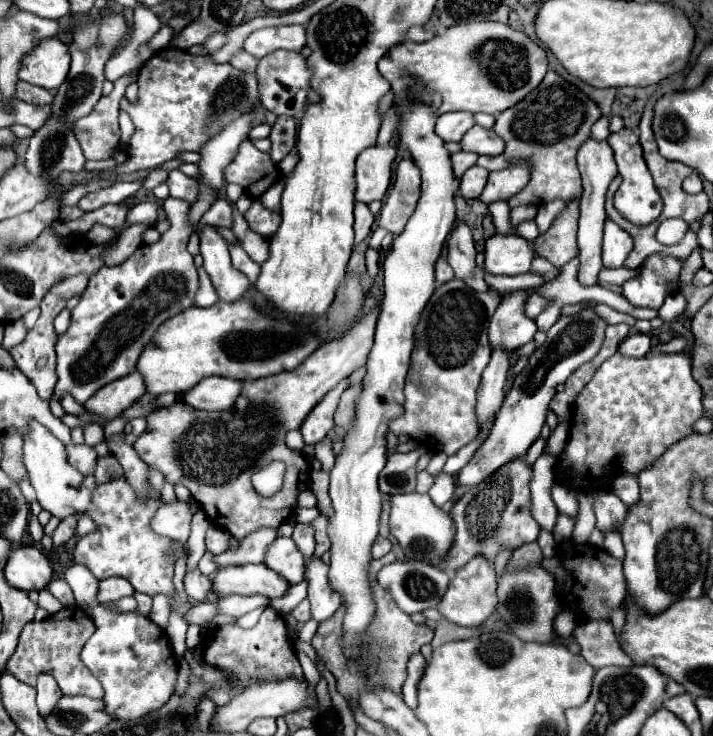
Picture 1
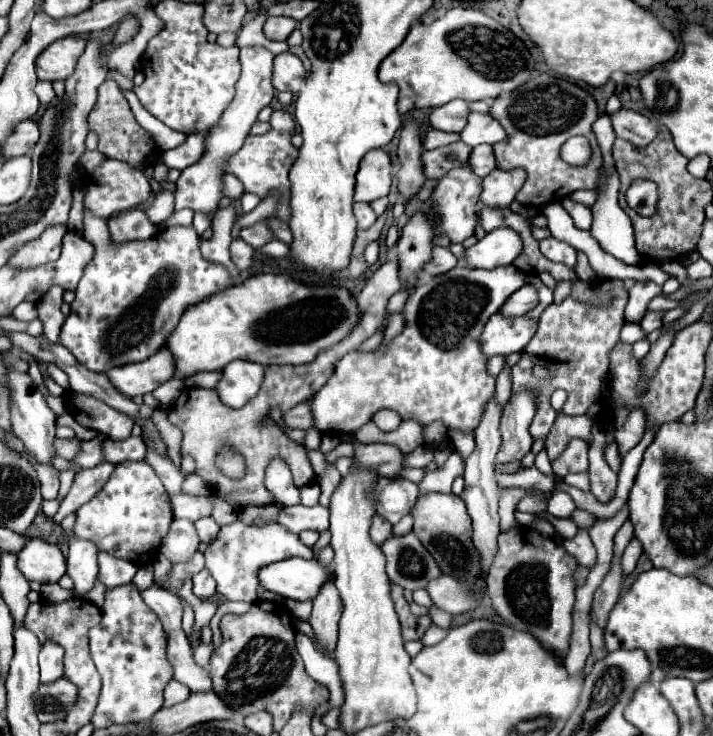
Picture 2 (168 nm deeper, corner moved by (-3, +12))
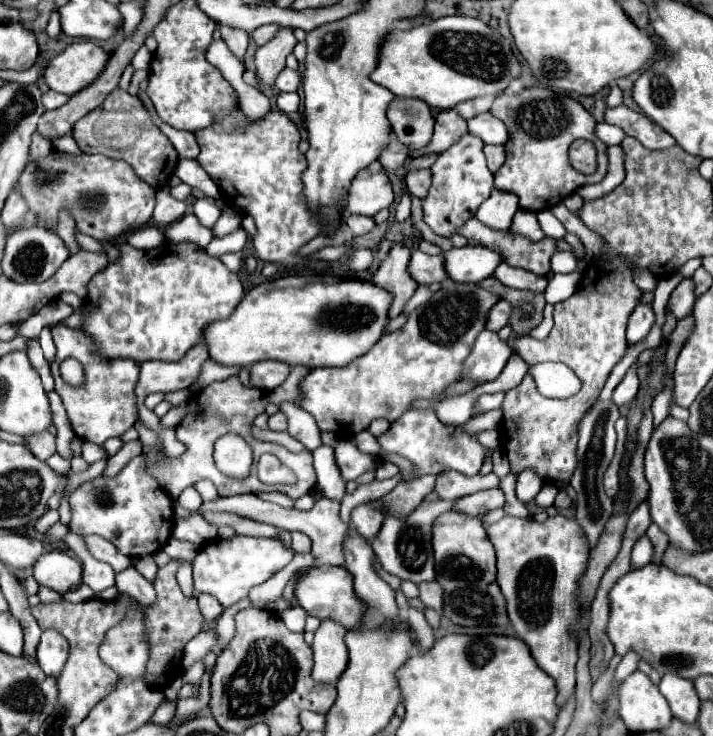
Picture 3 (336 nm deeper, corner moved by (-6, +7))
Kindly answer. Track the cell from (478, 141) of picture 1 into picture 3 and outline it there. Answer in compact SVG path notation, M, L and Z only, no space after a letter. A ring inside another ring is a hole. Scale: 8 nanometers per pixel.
M491 113L477 115L467 121L469 123L469 133L479 137L485 145L505 145L507 141L507 129L505 123Z

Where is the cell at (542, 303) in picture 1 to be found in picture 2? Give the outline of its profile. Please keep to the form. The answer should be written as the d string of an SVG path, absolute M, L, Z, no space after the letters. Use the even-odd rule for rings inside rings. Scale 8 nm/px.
M522 286L520 290L516 290L500 308L502 316L522 316L526 312L530 312L532 308L538 306L538 294L534 286Z

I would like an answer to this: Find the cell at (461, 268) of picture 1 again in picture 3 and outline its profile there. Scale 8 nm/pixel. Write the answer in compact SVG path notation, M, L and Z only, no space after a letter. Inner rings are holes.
M467 133L465 137L461 137L461 141L443 151L431 167L433 183L429 195L423 199L423 221L441 237L455 235L457 229L475 215L477 207L493 191L493 175L485 165L485 155L481 149L481 139Z

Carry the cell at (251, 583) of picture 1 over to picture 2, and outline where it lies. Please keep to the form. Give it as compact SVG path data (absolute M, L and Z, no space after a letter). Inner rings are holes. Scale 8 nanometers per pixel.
M290 558L262 568L260 584L278 596L304 602L314 600L318 588L326 584L326 580L332 580L332 576L332 570L314 558Z

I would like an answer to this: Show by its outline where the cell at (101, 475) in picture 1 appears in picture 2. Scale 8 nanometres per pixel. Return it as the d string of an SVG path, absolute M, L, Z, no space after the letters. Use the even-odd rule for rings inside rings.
M90 440L90 442L80 442L78 456L74 456L74 464L80 468L94 468L100 464L102 458L102 442L100 440Z

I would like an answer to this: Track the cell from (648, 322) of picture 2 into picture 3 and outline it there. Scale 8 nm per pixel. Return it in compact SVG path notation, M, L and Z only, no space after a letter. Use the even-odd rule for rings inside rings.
M683 279L675 291L671 293L671 299L667 303L667 309L675 315L675 319L683 319L685 315L689 315L693 311L693 303L695 303L695 295L693 295L693 283L691 279Z

